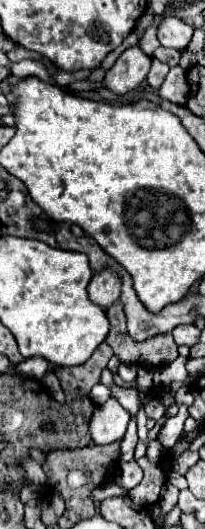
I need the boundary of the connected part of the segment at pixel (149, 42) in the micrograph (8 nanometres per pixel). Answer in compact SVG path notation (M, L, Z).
M156 17L154 19L154 25L152 27L148 27L146 29L146 33L144 33L144 37L140 39L140 49L142 51L146 51L150 57L154 57L154 51L156 51L156 47L160 45L158 43L158 39L156 39L156 27L158 27L158 23L160 23L162 19L160 17Z

